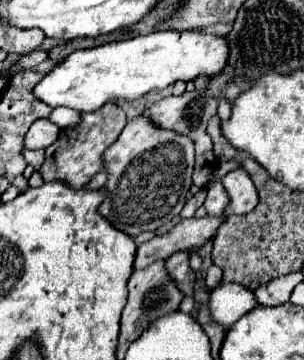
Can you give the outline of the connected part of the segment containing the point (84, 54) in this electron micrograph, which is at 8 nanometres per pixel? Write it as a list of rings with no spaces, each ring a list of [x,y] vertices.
[[[154,31],[128,41],[114,41],[92,49],[78,49],[62,63],[52,67],[34,87],[34,97],[50,107],[70,107],[76,111],[96,111],[112,99],[134,101],[140,95],[164,89],[174,81],[190,81],[204,73],[208,77],[220,73],[228,59],[228,43],[224,37],[200,31]]]

